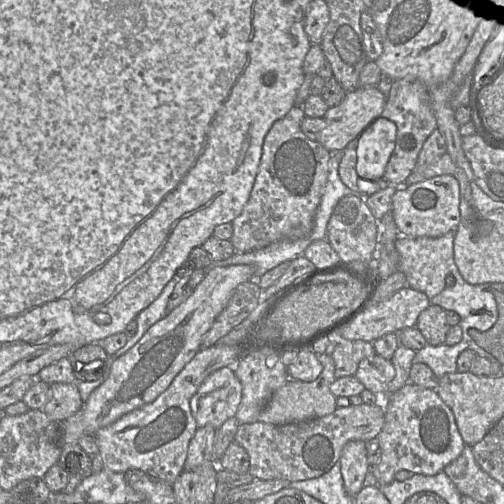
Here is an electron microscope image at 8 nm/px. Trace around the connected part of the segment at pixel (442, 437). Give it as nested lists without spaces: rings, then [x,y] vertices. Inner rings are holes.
[[[408,382],[385,399],[384,424],[377,436],[382,453],[378,464],[372,466],[378,485],[393,482],[396,473],[401,470],[435,475],[460,456],[466,444],[452,410],[436,390]]]

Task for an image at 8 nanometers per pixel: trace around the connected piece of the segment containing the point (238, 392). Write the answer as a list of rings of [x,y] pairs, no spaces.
[[[233,366],[220,368],[210,374],[190,399],[190,408],[198,427],[211,425],[218,429],[227,419],[235,417],[242,400],[242,386]]]

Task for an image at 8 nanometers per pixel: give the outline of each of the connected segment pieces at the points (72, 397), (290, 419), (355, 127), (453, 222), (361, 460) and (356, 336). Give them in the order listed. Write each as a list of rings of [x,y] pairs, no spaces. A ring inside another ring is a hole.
[[[54,383],[50,385],[48,401],[43,411],[57,423],[77,413],[83,406],[76,383]]]
[[[316,354],[316,356],[323,365],[320,376],[312,382],[289,378],[283,386],[274,392],[260,413],[259,422],[274,425],[304,422],[327,416],[335,411],[337,397],[330,390],[331,384],[336,380],[334,360],[331,355],[327,354]]]
[[[377,86],[358,87],[345,94],[342,101],[329,107],[324,115],[326,126],[320,132],[318,142],[329,152],[341,152],[347,144],[358,136],[378,117],[385,106],[386,94]]]
[[[454,175],[434,176],[411,185],[402,185],[395,192],[390,211],[401,236],[437,238],[456,231],[460,223],[460,186]]]
[[[361,440],[349,441],[343,447],[339,461],[346,492],[355,498],[364,487],[363,482],[370,469],[366,442]]]
[[[408,286],[403,287],[382,302],[372,302],[362,313],[334,334],[336,339],[362,340],[374,342],[389,333],[397,333],[405,328],[416,327],[420,313],[431,305],[428,296]]]

